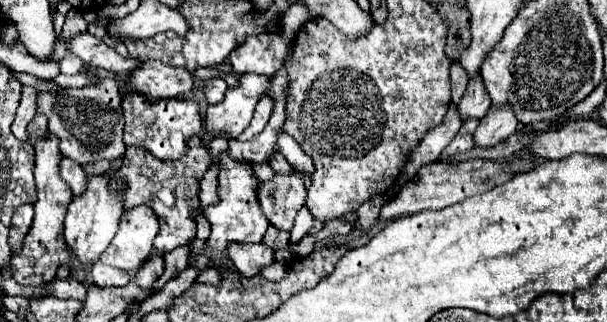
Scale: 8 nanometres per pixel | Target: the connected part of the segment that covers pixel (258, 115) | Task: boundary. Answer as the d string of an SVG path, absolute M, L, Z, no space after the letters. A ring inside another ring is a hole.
M261 98L261 100L257 102L257 106L255 106L255 114L253 114L251 124L245 128L245 132L243 132L237 140L239 140L239 142L247 142L247 140L251 140L253 136L261 134L263 128L267 126L267 122L269 122L271 110L273 110L273 102L267 100L267 98Z

